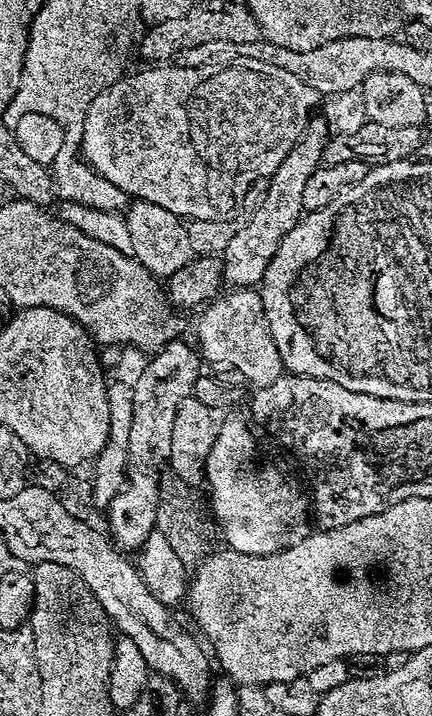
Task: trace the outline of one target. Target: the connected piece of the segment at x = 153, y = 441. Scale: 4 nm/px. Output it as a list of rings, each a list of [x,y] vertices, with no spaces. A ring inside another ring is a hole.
[[[184,338],[172,340],[149,359],[152,361],[141,370],[140,377],[132,384],[134,418],[130,421],[126,487],[108,503],[106,509],[107,531],[116,547],[121,550],[140,550],[154,535],[160,477],[170,458],[174,418],[178,414],[178,406],[182,406],[186,398],[193,396],[194,384],[202,374],[202,357],[189,344]]]

